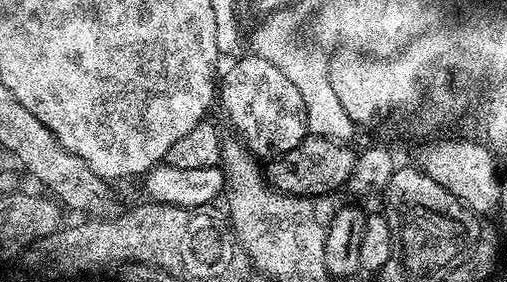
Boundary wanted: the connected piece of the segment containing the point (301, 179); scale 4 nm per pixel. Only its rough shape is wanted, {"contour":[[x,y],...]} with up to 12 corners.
{"contour":[[309,134],[266,165],[291,196],[335,194],[355,173],[356,149]]}

